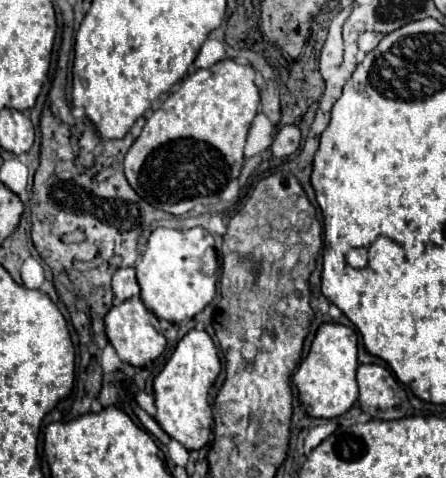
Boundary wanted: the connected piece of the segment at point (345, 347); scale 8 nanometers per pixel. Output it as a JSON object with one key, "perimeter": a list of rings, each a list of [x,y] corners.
{"perimeter":[[[323,324],[319,326],[309,354],[301,360],[293,374],[293,384],[299,390],[299,400],[305,406],[307,414],[313,418],[337,418],[345,414],[353,402],[357,400],[357,382],[355,382],[355,372],[357,372],[357,334],[353,328],[343,326],[343,324]]]}

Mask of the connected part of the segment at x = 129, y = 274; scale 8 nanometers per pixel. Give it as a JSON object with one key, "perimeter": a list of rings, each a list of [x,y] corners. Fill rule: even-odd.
{"perimeter":[[[119,268],[113,274],[113,294],[117,302],[123,302],[135,294],[139,294],[139,284],[135,280],[133,268]]]}

